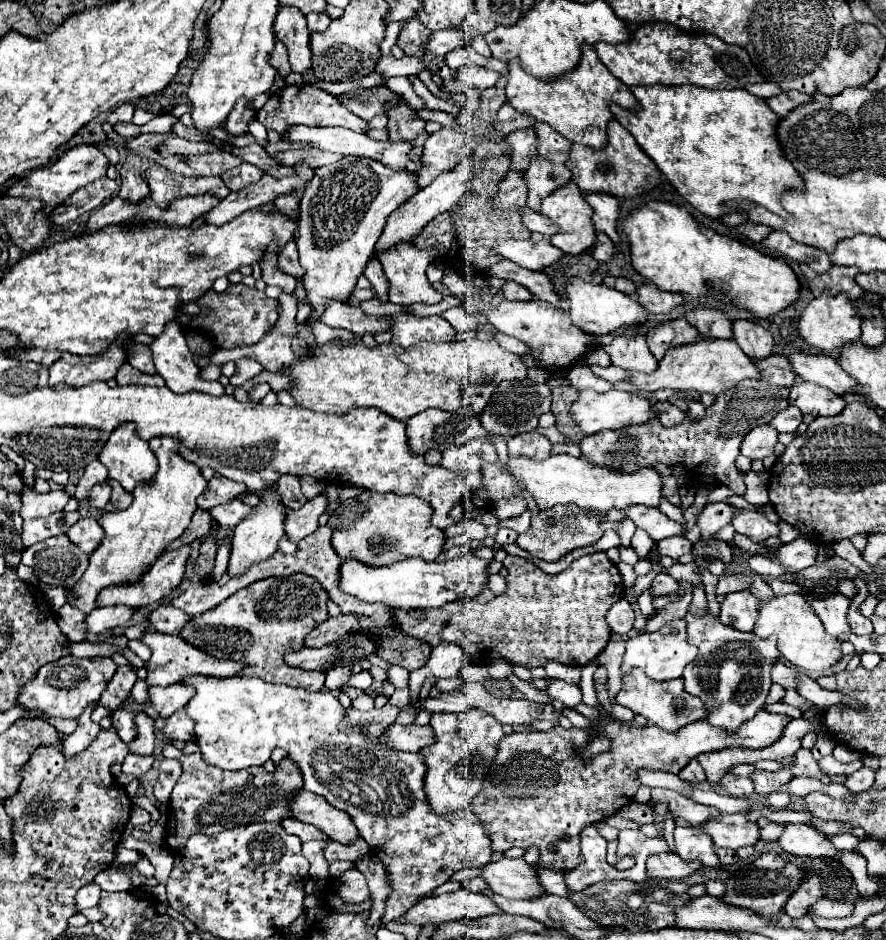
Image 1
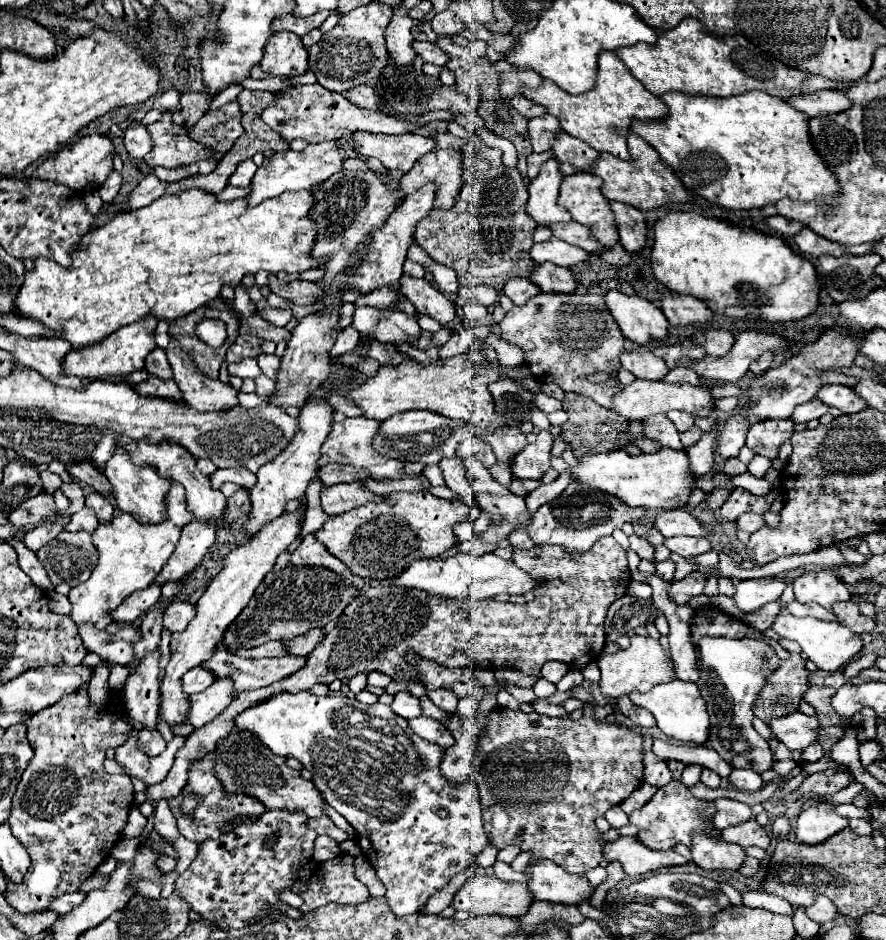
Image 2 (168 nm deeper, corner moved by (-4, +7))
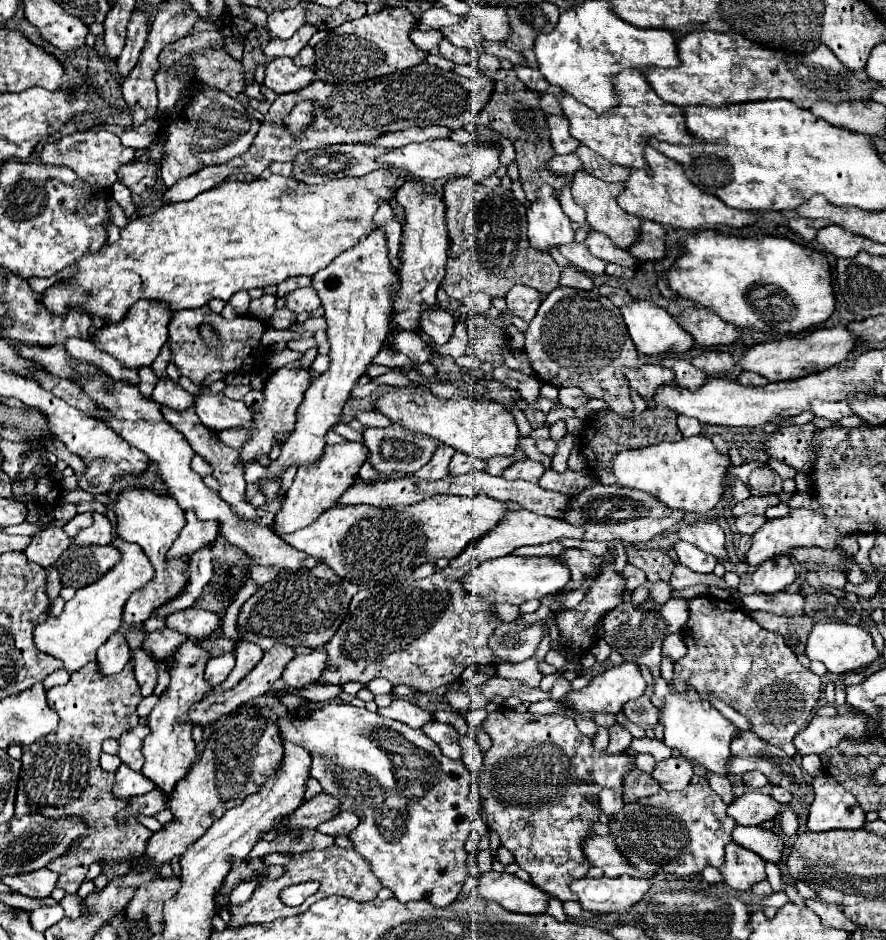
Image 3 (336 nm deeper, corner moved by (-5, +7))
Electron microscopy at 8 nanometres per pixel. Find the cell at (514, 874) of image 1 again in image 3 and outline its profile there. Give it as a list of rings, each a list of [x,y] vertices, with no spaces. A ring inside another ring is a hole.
[[[620,876],[620,878],[580,878],[570,882],[570,890],[578,896],[578,902],[584,910],[594,912],[624,912],[628,906],[640,902],[650,888],[648,878],[632,878],[632,876]]]

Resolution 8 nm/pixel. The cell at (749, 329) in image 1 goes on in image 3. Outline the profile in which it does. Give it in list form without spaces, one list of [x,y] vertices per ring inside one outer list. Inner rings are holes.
[[[742,372],[738,376],[738,382],[740,384],[746,384],[746,386],[762,386],[762,384],[768,382],[768,378],[766,376],[760,376],[758,372]]]

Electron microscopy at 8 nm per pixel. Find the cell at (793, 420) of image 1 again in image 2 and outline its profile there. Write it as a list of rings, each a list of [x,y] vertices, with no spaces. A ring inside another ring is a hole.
[[[813,398],[805,404],[799,404],[795,410],[793,410],[793,422],[799,424],[799,422],[809,422],[809,420],[815,420],[815,418],[821,418],[823,414],[829,412],[829,406],[827,404],[821,404],[821,400]]]

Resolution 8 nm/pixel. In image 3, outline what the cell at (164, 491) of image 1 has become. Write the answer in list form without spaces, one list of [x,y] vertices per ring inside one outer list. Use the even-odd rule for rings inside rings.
[[[116,536],[112,546],[118,548],[118,552],[122,554],[122,560],[114,568],[110,568],[100,580],[78,590],[76,596],[66,602],[60,616],[48,618],[46,622],[36,626],[34,642],[38,650],[64,660],[64,666],[68,672],[76,672],[94,660],[96,650],[120,628],[122,608],[126,600],[130,598],[130,594],[142,588],[144,584],[148,584],[150,578],[154,576],[154,566],[144,554],[144,550],[138,548],[138,544],[128,544],[126,540]]]

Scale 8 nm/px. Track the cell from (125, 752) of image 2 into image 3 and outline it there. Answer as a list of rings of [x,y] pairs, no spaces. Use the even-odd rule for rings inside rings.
[[[120,764],[116,770],[116,782],[114,782],[114,796],[124,796],[124,798],[134,798],[140,794],[146,794],[154,788],[154,782],[142,776],[142,772],[136,772],[128,768],[126,764]]]

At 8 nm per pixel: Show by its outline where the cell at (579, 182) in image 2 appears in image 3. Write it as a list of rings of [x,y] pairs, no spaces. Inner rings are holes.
[[[576,172],[572,178],[572,198],[578,206],[582,206],[586,210],[586,218],[592,230],[604,232],[618,248],[628,248],[638,234],[638,224],[640,220],[628,212],[624,212],[622,208],[618,208],[614,196],[618,196],[618,192],[622,192],[622,182],[604,182],[598,180],[596,176],[588,174],[588,172]]]

